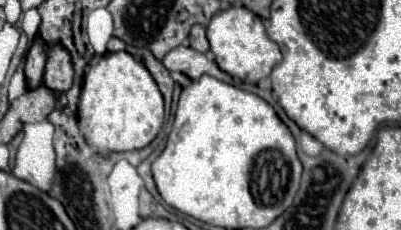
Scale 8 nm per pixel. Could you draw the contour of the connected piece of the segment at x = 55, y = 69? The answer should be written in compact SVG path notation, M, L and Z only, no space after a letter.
M52 44L48 48L48 62L44 72L44 82L54 92L66 92L72 86L72 56L62 44Z

